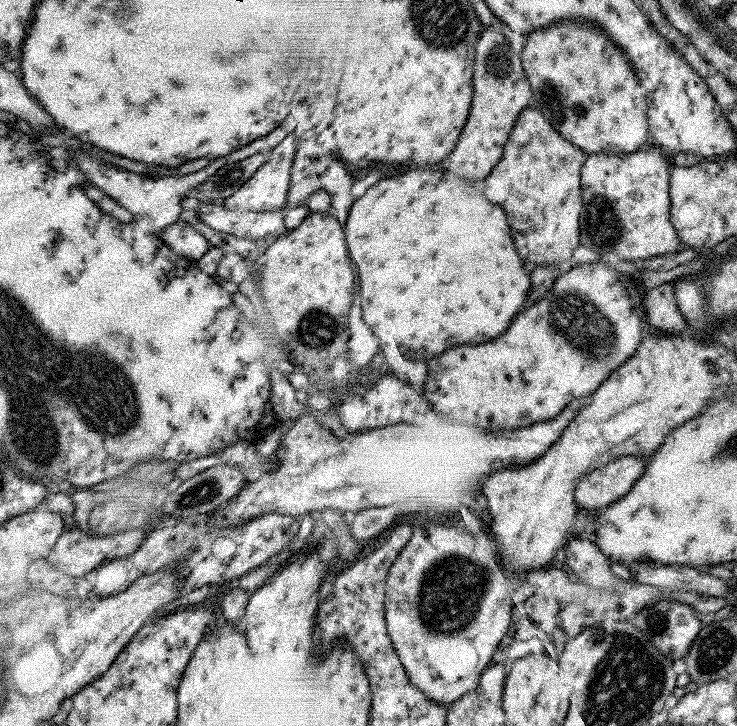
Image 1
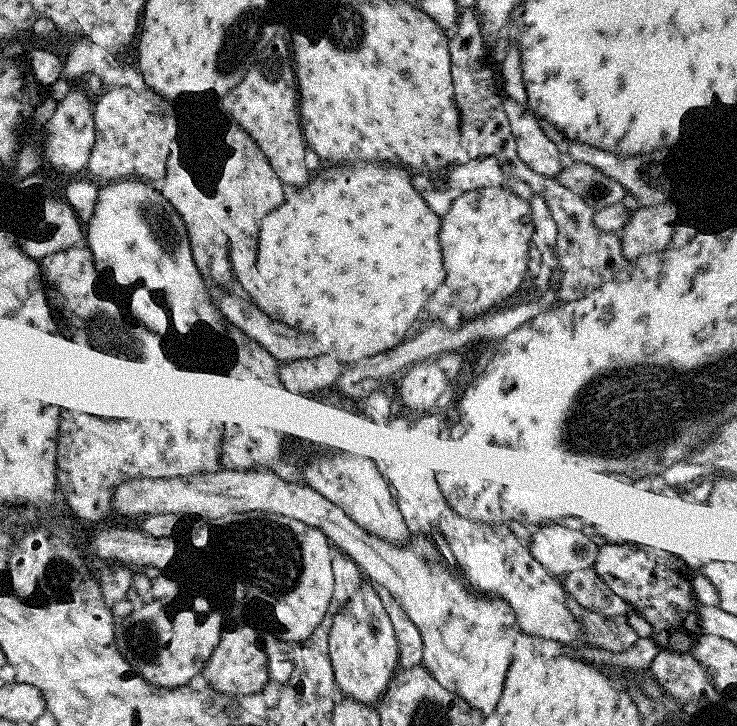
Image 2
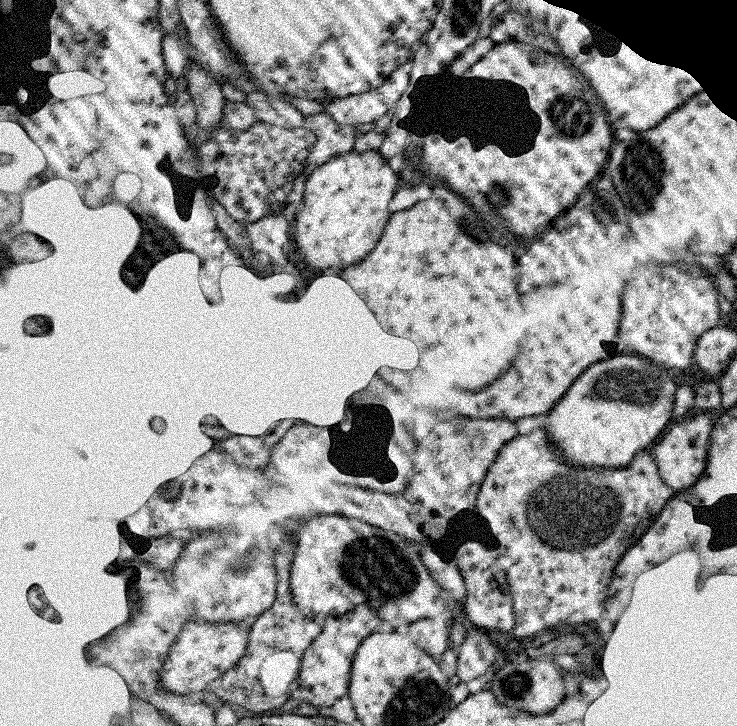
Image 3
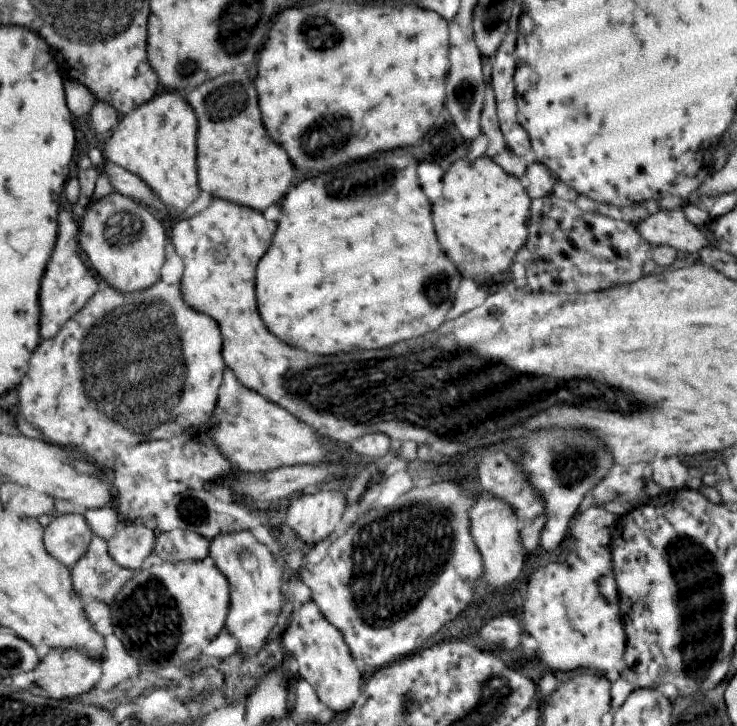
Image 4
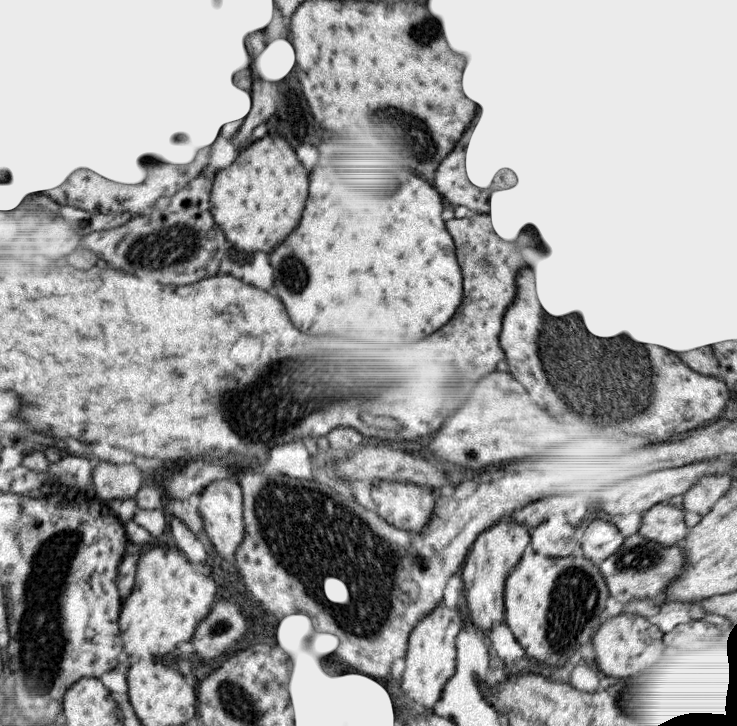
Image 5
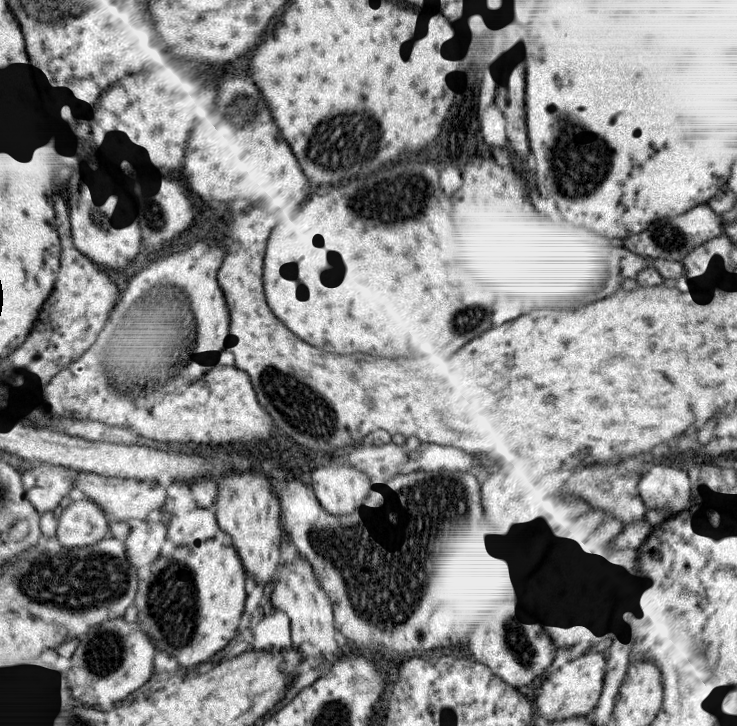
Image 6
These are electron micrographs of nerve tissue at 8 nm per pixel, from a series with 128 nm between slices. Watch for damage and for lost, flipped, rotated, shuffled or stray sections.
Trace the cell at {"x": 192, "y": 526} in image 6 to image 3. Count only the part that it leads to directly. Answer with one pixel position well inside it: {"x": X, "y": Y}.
{"x": 431, "y": 636}

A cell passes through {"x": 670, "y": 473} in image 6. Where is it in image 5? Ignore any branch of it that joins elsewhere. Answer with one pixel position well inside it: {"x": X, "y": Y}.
{"x": 109, "y": 482}

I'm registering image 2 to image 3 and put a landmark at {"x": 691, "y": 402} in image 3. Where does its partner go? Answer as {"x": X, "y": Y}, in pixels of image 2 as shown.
{"x": 75, "y": 183}

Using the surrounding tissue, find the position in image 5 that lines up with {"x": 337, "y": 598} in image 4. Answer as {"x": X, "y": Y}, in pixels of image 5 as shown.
{"x": 408, "y": 614}

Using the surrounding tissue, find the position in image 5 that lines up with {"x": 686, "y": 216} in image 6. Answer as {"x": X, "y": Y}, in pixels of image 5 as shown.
{"x": 55, "y": 207}

